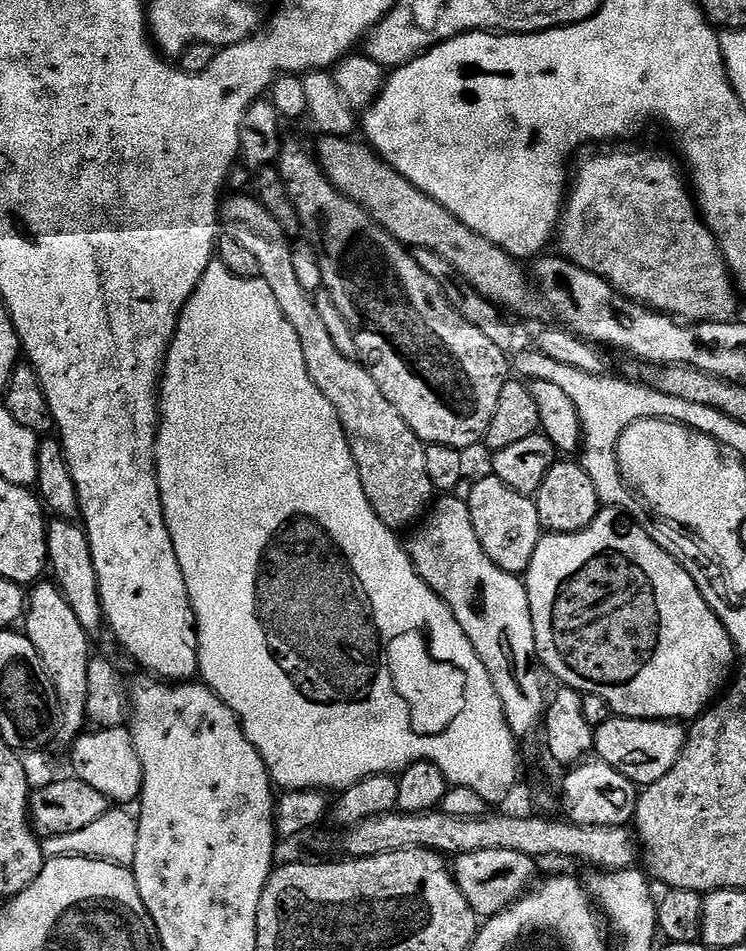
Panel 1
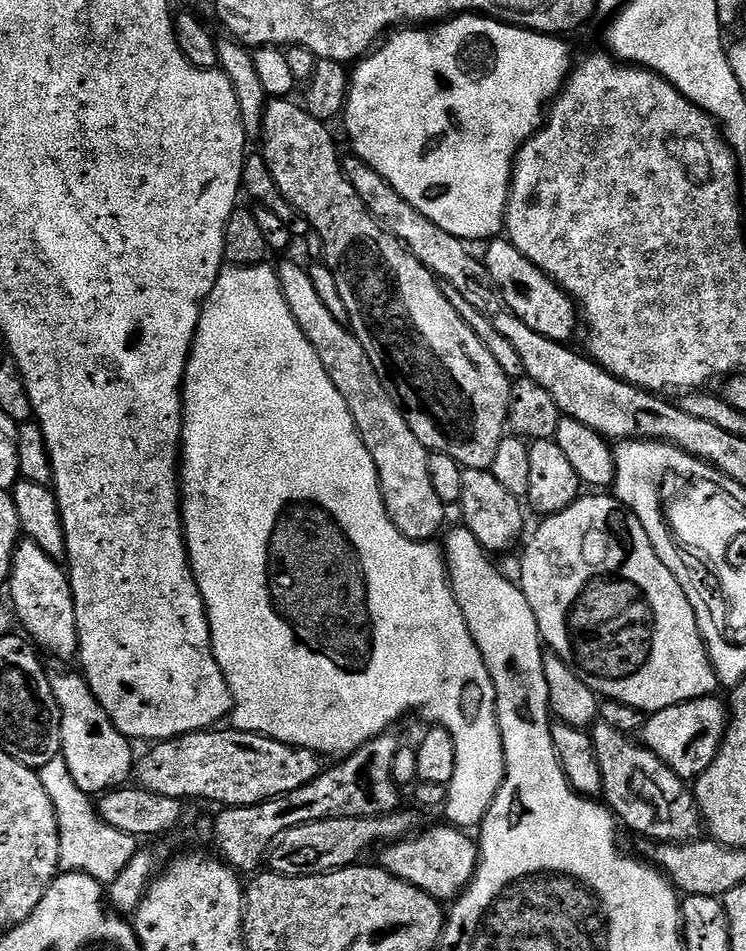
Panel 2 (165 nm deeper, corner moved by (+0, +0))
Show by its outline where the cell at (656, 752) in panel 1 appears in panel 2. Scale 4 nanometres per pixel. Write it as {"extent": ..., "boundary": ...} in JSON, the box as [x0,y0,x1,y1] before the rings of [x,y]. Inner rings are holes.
{"extent":[638,695,728,781],"boundary":[[[715,695],[703,696],[701,700],[687,700],[678,706],[651,713],[638,733],[639,743],[666,762],[666,766],[670,766],[670,770],[674,770],[681,780],[695,781],[716,757],[720,743],[724,741],[724,729],[728,727],[725,701],[716,699]]]}

